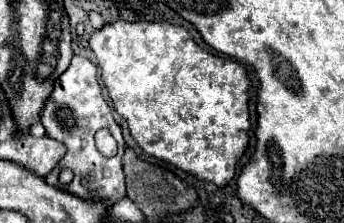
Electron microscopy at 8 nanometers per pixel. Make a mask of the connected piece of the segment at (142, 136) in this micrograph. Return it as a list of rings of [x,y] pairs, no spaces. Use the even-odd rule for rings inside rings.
[[[114,21],[88,41],[114,109],[126,119],[140,149],[178,169],[224,187],[236,173],[236,161],[248,147],[248,75],[246,69],[198,47],[180,25]]]

